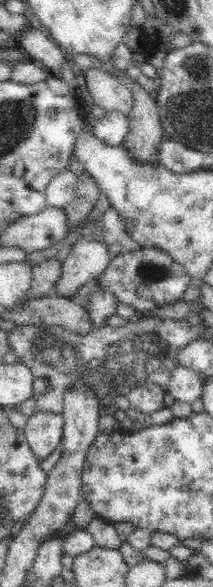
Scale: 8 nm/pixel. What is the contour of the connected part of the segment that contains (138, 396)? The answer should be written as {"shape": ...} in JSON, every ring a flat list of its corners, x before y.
{"shape":[[137,382,136,388,128,394,127,398,115,394,114,408,119,408,124,412,134,408,136,412,142,412,149,417,153,412,164,408,165,394,166,389,163,386]]}

